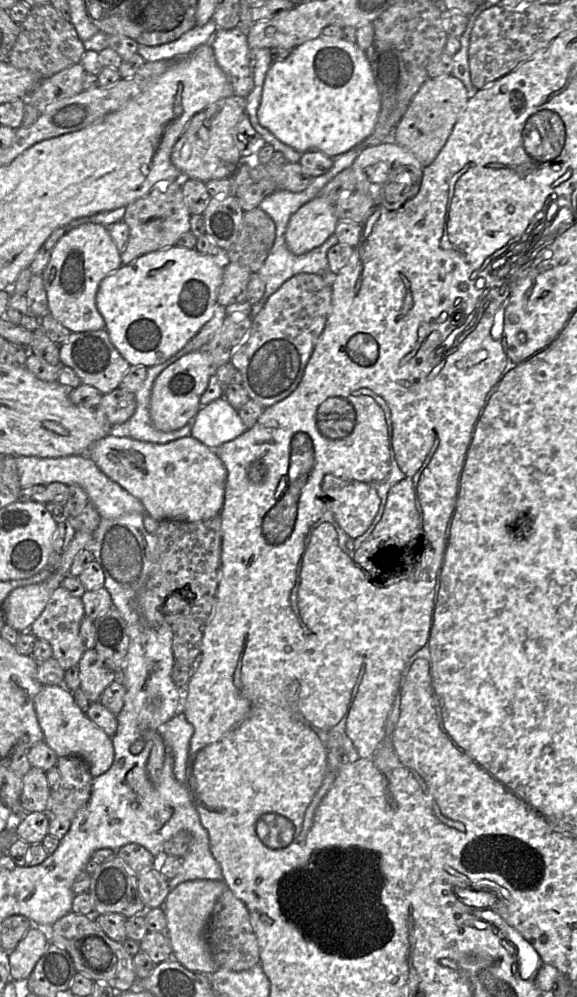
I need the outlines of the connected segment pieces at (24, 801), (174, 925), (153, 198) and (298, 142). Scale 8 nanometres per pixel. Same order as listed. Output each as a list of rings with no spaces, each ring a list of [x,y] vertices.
[[[32,767],[22,780],[20,803],[24,813],[46,812],[51,793],[46,772]]]
[[[200,879],[186,881],[170,891],[162,908],[166,916],[166,934],[172,948],[172,958],[194,972],[211,975],[219,969],[206,939],[206,931],[214,907],[224,892],[223,881]]]
[[[181,180],[162,183],[127,205],[122,220],[129,227],[129,237],[125,250],[120,254],[122,264],[126,265],[143,254],[176,245],[179,237],[190,231],[190,216]]]
[[[318,37],[294,48],[284,60],[272,62],[264,80],[257,118],[261,126],[297,152],[319,151],[333,158],[360,145],[371,134],[380,109],[380,94],[365,51],[356,42]]]

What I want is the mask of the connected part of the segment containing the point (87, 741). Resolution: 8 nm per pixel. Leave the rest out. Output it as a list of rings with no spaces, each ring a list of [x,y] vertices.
[[[43,686],[34,697],[34,708],[45,743],[58,757],[78,756],[87,762],[93,778],[107,772],[114,761],[112,738],[94,724],[74,700],[66,687]]]

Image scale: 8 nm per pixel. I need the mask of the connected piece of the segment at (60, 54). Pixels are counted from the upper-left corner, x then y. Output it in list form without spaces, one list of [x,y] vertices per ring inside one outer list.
[[[51,3],[31,8],[19,25],[20,32],[7,61],[17,69],[35,73],[41,79],[79,63],[86,50],[73,24],[65,20]]]

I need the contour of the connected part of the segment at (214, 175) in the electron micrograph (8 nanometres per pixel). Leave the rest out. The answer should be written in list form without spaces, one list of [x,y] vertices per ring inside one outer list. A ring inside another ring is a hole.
[[[232,95],[209,105],[195,114],[180,135],[171,152],[171,162],[183,178],[207,182],[213,179],[231,177],[242,157],[235,144],[234,131],[245,113],[246,99]]]

